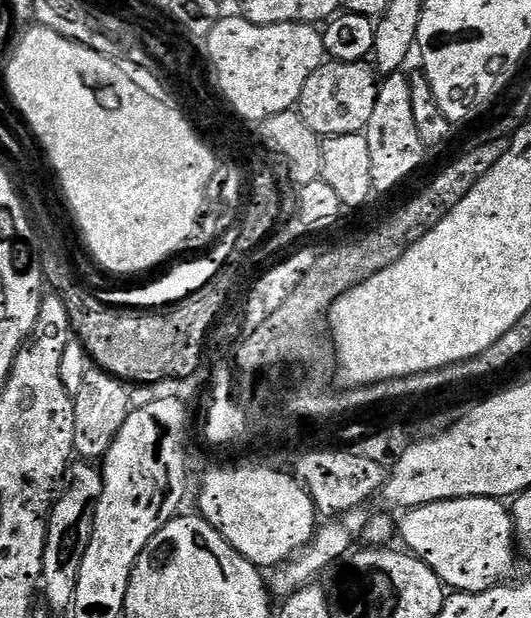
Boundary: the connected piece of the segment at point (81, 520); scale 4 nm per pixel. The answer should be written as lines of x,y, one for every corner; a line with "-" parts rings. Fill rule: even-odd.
79,461
70,468
69,482
65,493
56,498
48,521
48,533
43,557
42,584
52,591
52,599
67,602
74,596
77,577
80,575
81,561
93,533
95,506
103,492
103,477
98,466
87,461
-
71,479
71,484
70,483
-
67,491
67,495
66,495

